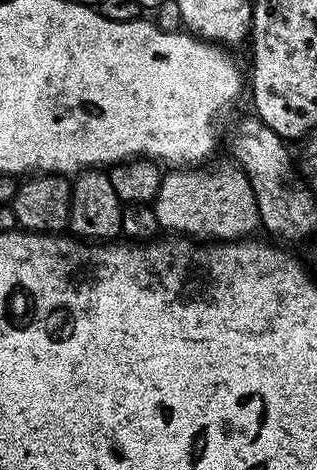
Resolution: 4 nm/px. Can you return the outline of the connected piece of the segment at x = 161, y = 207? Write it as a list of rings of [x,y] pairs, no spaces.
[[[233,166],[213,168],[210,172],[201,171],[205,170],[169,170],[162,175],[157,196],[151,205],[161,229],[198,242],[224,242],[252,237],[256,233],[253,231],[261,228],[261,215],[255,202],[253,187],[245,173]]]

